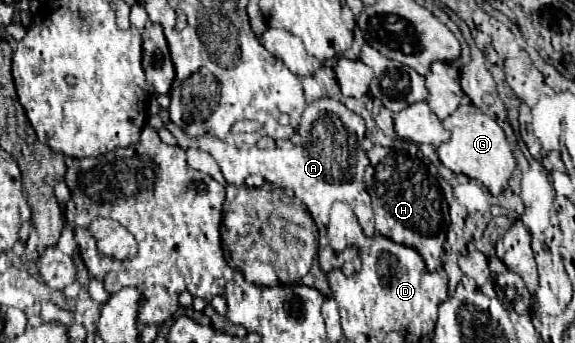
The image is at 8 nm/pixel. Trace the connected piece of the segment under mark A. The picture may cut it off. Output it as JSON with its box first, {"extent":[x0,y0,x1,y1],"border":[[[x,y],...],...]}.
{"extent":[165,97,375,275],"border":[[[331,97],[325,99],[317,99],[313,103],[309,103],[303,111],[303,117],[299,121],[299,135],[301,135],[301,143],[291,147],[291,149],[259,149],[259,147],[251,147],[249,151],[245,149],[237,149],[217,137],[199,137],[199,139],[189,139],[175,123],[167,123],[165,125],[171,135],[177,139],[179,147],[187,145],[187,147],[195,147],[195,149],[203,149],[207,151],[217,165],[221,167],[221,173],[225,177],[225,181],[229,185],[243,185],[243,181],[257,173],[261,175],[265,181],[275,183],[277,187],[283,187],[285,191],[293,191],[297,195],[297,199],[301,199],[315,225],[319,231],[319,265],[323,271],[331,271],[331,269],[347,269],[347,275],[359,271],[359,257],[355,249],[347,249],[339,255],[335,255],[329,245],[327,245],[327,237],[325,237],[325,225],[327,225],[327,213],[331,209],[331,205],[335,201],[347,201],[359,223],[363,225],[363,231],[367,235],[373,235],[375,231],[375,213],[371,209],[371,197],[365,189],[363,183],[363,173],[369,165],[369,159],[365,155],[365,151],[359,145],[359,137],[357,137],[357,129],[363,127],[361,125],[361,117],[355,115],[353,111],[349,111],[341,101],[335,101]]]}

